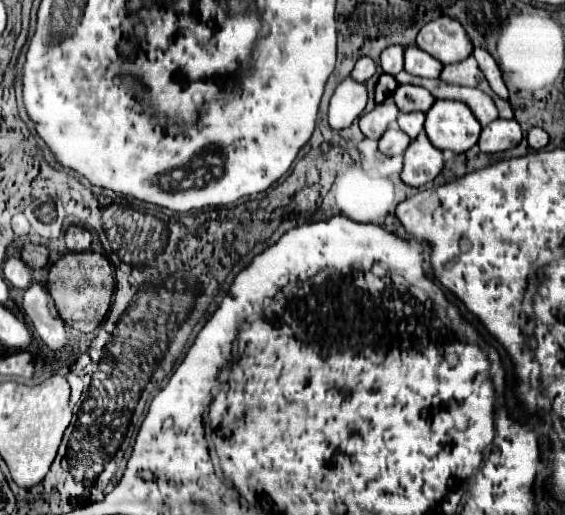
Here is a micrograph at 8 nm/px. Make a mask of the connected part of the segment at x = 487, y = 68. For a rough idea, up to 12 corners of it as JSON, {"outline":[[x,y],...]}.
{"outline":[[475,48],[479,62],[493,92],[505,100],[507,86],[495,58],[483,48]]}

